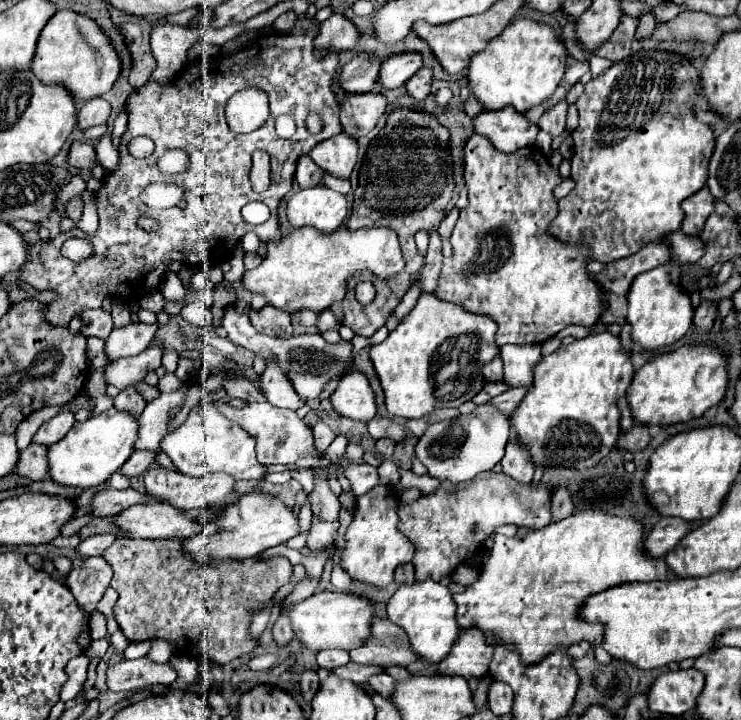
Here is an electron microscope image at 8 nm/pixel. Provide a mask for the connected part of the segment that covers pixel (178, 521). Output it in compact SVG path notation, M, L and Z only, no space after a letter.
M167 502L155 504L137 504L123 510L115 524L127 532L129 538L189 538L193 534L213 534L215 524L199 524L193 518L187 518L185 512L173 508Z

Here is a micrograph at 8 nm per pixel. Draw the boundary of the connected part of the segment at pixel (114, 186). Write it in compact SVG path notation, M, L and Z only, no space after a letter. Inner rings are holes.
M299 14L299 20L295 22L295 26L287 32L287 34L279 34L279 32L271 32L267 36L261 36L257 42L245 46L243 50L237 50L233 54L221 56L221 58L213 58L213 60L195 60L189 62L185 66L185 70L173 78L169 84L161 84L161 82L147 82L145 86L133 90L127 98L125 110L127 110L127 130L121 138L121 146L119 146L119 170L115 174L109 174L101 186L101 190L95 194L97 200L97 212L99 212L99 230L93 236L85 236L85 232L81 230L71 230L67 234L59 234L57 238L43 242L41 246L29 246L29 252L33 252L25 266L21 268L21 280L31 284L37 290L55 290L59 292L59 302L47 302L45 304L45 318L51 324L69 324L71 318L81 312L81 310L89 310L89 308L101 308L103 298L117 298L123 302L129 302L129 286L131 286L131 298L141 298L143 294L151 292L145 290L145 282L147 288L157 288L157 284L161 282L161 276L167 270L167 262L171 260L179 260L183 264L205 264L209 262L211 266L227 262L233 254L233 250L237 248L239 240L247 234L247 232L255 232L259 236L261 242L277 242L281 240L281 228L277 224L277 206L281 204L281 200L285 198L285 194L291 190L291 182L294 180L297 161L301 154L309 154L311 148L315 144L319 144L321 140L327 140L331 136L341 134L341 122L337 120L339 116L339 102L337 96L333 92L333 84L335 84L335 74L339 68L339 52L327 52L325 56L317 58L315 56L315 38L319 32L319 22L315 18L305 18L305 14ZM247 86L259 86L269 94L269 102L271 102L271 116L269 120L257 128L251 134L235 134L225 120L225 104L227 100L237 92L243 90ZM281 114L293 114L295 124L297 124L297 132L293 134L293 140L283 140L277 136L275 132L275 120ZM309 114L319 114L319 118L323 120L323 130L319 134L311 134L307 130L305 118ZM137 136L149 136L155 142L155 152L147 158L133 158L127 150L127 144L137 138ZM167 148L181 148L185 152L189 152L191 156L191 166L185 174L181 176L163 176L157 172L155 168L155 160L167 150ZM255 150L265 150L271 156L271 186L261 192L255 194L251 184L249 184L249 170L251 170L251 156ZM151 182L167 182L167 184L175 184L179 188L185 190L181 202L177 206L171 208L149 208L141 202L141 192L151 184ZM261 200L263 204L267 204L267 208L271 210L271 218L261 224L261 226L253 226L247 224L241 216L241 208L249 202L257 202ZM141 216L149 216L153 220L159 222L159 230L155 232L147 232L141 230L137 226L137 220ZM69 238L83 238L87 242L93 244L93 256L81 260L81 262L71 262L69 258L65 258L61 254L61 246L65 240Z

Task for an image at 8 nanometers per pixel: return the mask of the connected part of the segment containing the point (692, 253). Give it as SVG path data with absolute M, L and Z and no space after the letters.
M677 230L665 236L671 252L679 256L679 264L697 262L705 254L705 242L699 236L685 236L685 232Z

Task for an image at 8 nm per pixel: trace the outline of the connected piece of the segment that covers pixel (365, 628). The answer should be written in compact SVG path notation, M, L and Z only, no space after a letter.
M317 592L289 610L289 618L295 636L311 650L343 648L353 650L365 644L371 632L371 622L375 618L375 604L365 596L343 594L343 592Z

